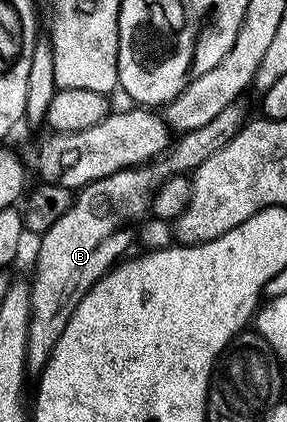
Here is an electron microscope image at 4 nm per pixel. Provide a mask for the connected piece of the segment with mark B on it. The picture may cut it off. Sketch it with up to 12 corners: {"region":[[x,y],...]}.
{"region":[[235,100],[152,163],[93,181],[45,233],[25,367],[40,374],[75,307],[130,252],[169,177],[247,120]]}

